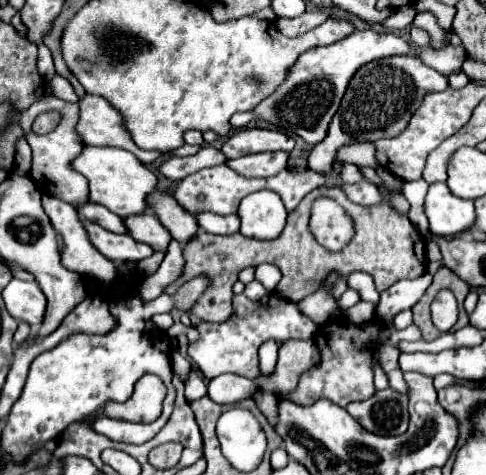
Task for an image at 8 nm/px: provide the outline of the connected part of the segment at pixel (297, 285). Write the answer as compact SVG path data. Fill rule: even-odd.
M342 187L328 189L328 197L338 201L344 207L344 211L354 219L354 223L356 223L354 237L340 251L328 251L326 247L322 247L310 231L310 211L312 211L312 203L320 197L318 193L320 193L318 189L310 191L300 201L300 205L288 213L288 223L286 223L284 231L280 233L280 237L276 237L272 241L248 239L242 233L218 237L218 235L210 235L206 231L198 231L190 241L186 241L182 245L184 271L174 283L170 283L164 289L164 293L174 293L182 283L192 279L194 275L210 275L212 287L206 291L204 297L200 297L200 303L196 303L192 313L196 317L200 317L202 321L224 323L232 315L232 285L236 283L238 273L246 267L256 267L260 263L272 263L282 271L282 280L275 292L284 299L292 299L292 301L300 301L306 295L314 293L320 287L320 281L330 271L342 273L342 279L338 281L338 285L332 291L332 295L336 295L336 297L340 297L346 291L346 277L352 271L370 273L374 277L378 291L388 289L392 283L396 283L400 279L416 279L426 271L426 267L424 267L426 243L422 241L422 237L410 223L410 219L400 215L385 198L375 206L356 205L350 199L346 199L346 193L342 191ZM308 283L312 283L312 287L308 287Z

